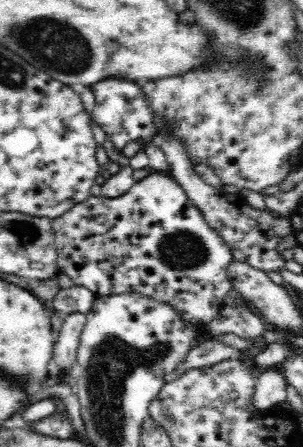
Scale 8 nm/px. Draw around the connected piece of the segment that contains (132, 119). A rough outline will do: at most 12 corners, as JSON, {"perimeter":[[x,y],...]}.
{"perimeter":[[107,77],[91,85],[101,125],[119,153],[157,139],[143,83]]}

